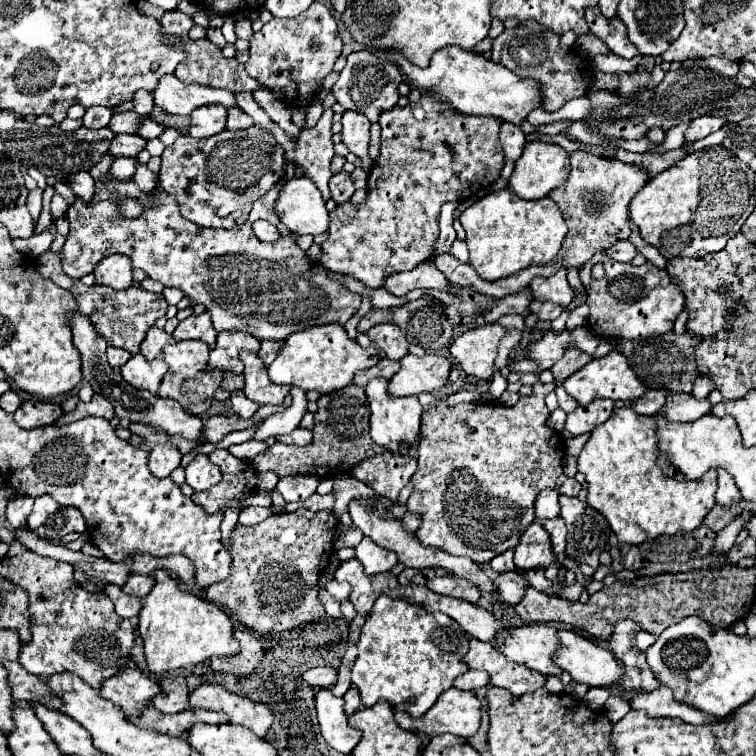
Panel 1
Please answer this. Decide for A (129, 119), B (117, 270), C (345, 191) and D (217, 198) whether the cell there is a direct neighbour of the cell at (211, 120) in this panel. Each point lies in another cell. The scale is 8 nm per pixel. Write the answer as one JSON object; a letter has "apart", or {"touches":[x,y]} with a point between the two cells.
{"A":"apart","B":"apart","C":"apart","D":{"touches":[207,136]}}

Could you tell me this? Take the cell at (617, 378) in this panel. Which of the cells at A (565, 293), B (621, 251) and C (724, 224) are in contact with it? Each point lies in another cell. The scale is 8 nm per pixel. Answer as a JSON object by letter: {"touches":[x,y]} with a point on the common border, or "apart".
{"A":"apart","B":"apart","C":"apart"}

